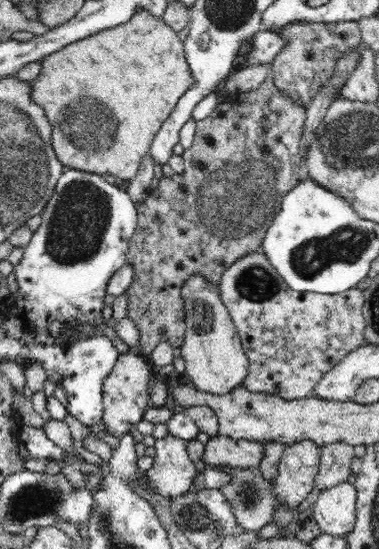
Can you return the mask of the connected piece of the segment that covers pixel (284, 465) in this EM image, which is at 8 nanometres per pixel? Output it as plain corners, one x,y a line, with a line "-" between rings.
303,440
299,444
287,446
285,454
281,456
281,460
277,464
277,478
273,480
273,484
269,484
263,478
261,470
257,470
257,468
235,468
235,466
211,466
211,468
227,472
231,478
231,482
219,490
223,492
225,500
231,502
233,516
237,518
239,530
257,532
263,526
273,524
275,506
281,504
283,508
291,508
297,512
299,504
311,494
311,490
315,488
315,478
321,468
321,448
311,440

